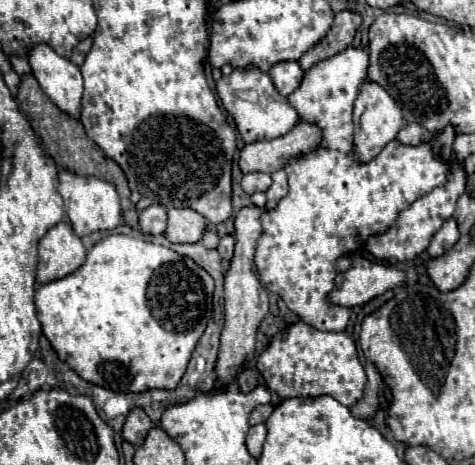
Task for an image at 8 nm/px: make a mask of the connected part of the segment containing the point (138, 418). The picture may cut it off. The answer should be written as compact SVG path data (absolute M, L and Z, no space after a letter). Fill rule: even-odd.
M135 407L135 409L127 415L127 421L125 421L125 425L123 425L123 439L129 441L131 445L139 447L151 427L153 427L153 421L149 419L149 415L147 415L143 409Z

